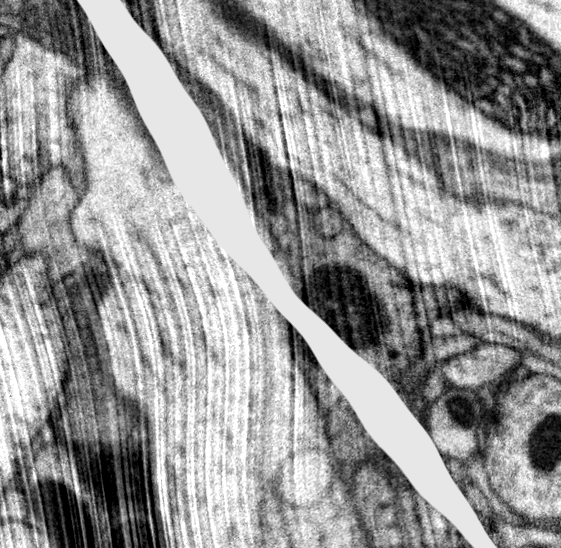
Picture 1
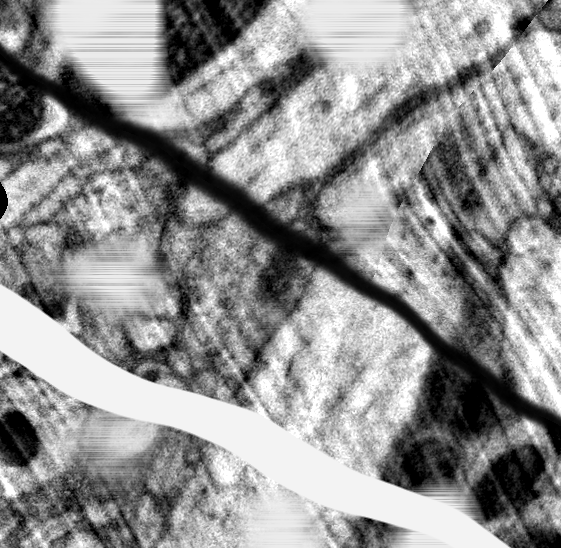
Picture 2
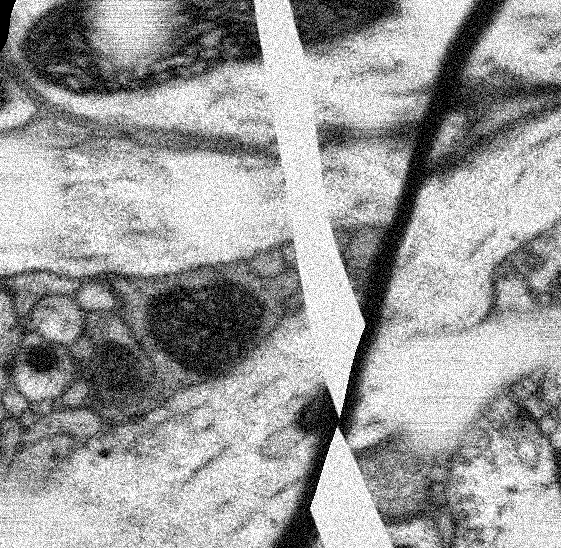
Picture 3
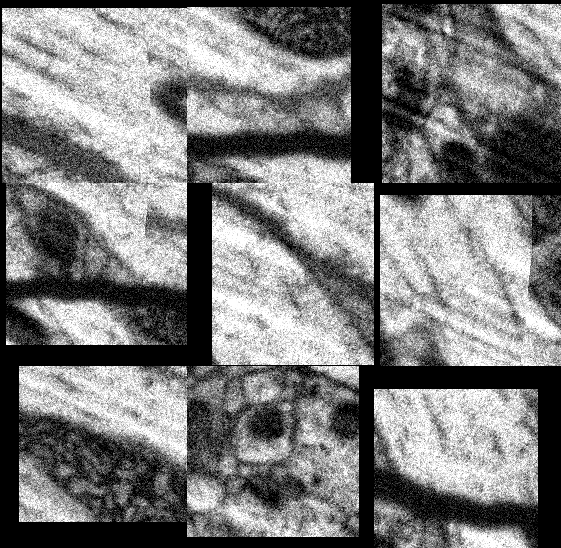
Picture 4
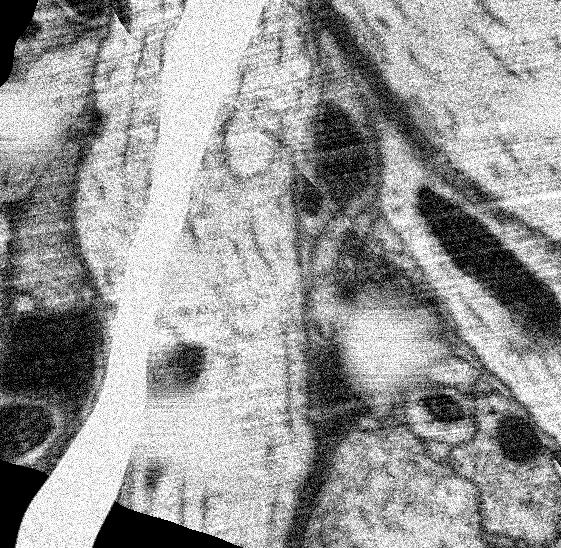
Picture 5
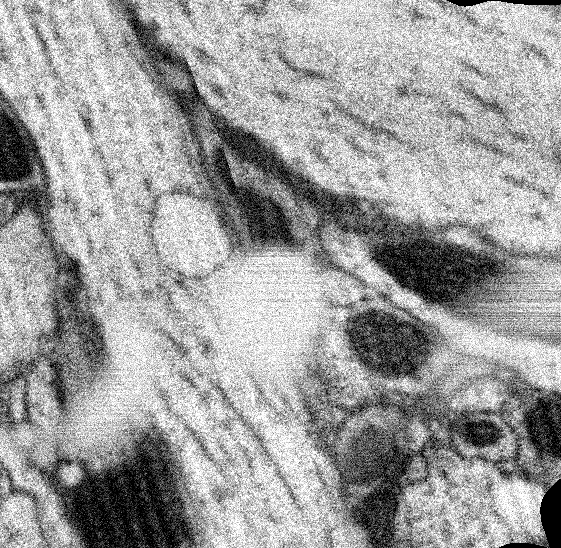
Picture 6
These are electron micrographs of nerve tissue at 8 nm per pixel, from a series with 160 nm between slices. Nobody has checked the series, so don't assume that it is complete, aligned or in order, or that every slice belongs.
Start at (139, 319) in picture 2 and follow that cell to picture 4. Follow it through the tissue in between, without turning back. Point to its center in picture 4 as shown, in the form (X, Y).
(264, 388)

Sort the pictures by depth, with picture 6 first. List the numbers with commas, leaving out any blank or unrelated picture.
6, 5, 4, 3, 1, 2

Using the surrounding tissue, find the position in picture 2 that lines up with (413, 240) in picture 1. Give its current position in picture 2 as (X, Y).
(210, 206)

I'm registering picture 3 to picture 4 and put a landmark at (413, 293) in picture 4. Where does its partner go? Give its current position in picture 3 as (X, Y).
(285, 505)

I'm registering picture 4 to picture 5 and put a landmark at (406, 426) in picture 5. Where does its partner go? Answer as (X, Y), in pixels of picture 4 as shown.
(252, 464)

